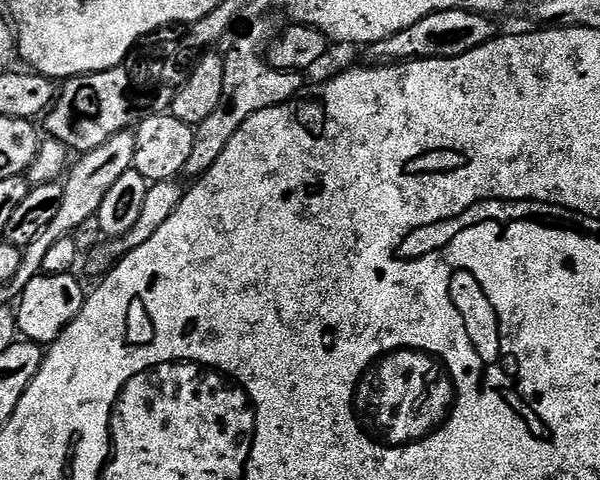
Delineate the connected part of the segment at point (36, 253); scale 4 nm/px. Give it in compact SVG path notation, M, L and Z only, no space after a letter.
M121 131L116 133L116 137L108 137L108 141L104 141L104 145L85 152L79 158L82 160L75 167L73 164L69 168L68 174L62 183L64 201L60 201L60 210L56 213L54 220L49 223L48 229L44 229L44 233L40 233L40 237L34 238L23 250L20 267L22 271L26 271L26 275L36 277L43 274L42 266L44 265L44 256L48 254L48 249L52 249L52 245L56 245L56 241L71 238L74 231L84 221L97 216L100 204L103 203L108 189L112 189L112 185L116 185L116 181L120 181L120 177L124 177L124 173L131 171L135 157L136 137L134 131Z

